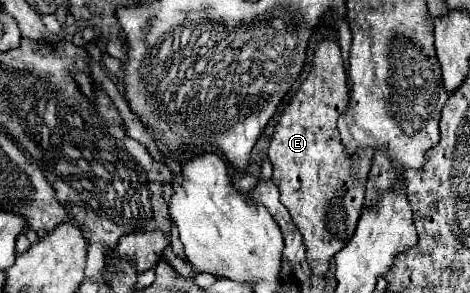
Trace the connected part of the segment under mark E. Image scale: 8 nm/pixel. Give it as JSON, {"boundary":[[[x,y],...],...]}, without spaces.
{"boundary":[[[328,39],[314,53],[310,75],[302,81],[280,117],[268,149],[272,181],[280,191],[282,205],[304,237],[306,261],[318,277],[328,273],[334,255],[354,235],[364,207],[364,187],[372,165],[372,157],[368,155],[350,159],[340,141],[336,121],[346,111],[346,103],[348,91],[340,47],[336,39]]]}

